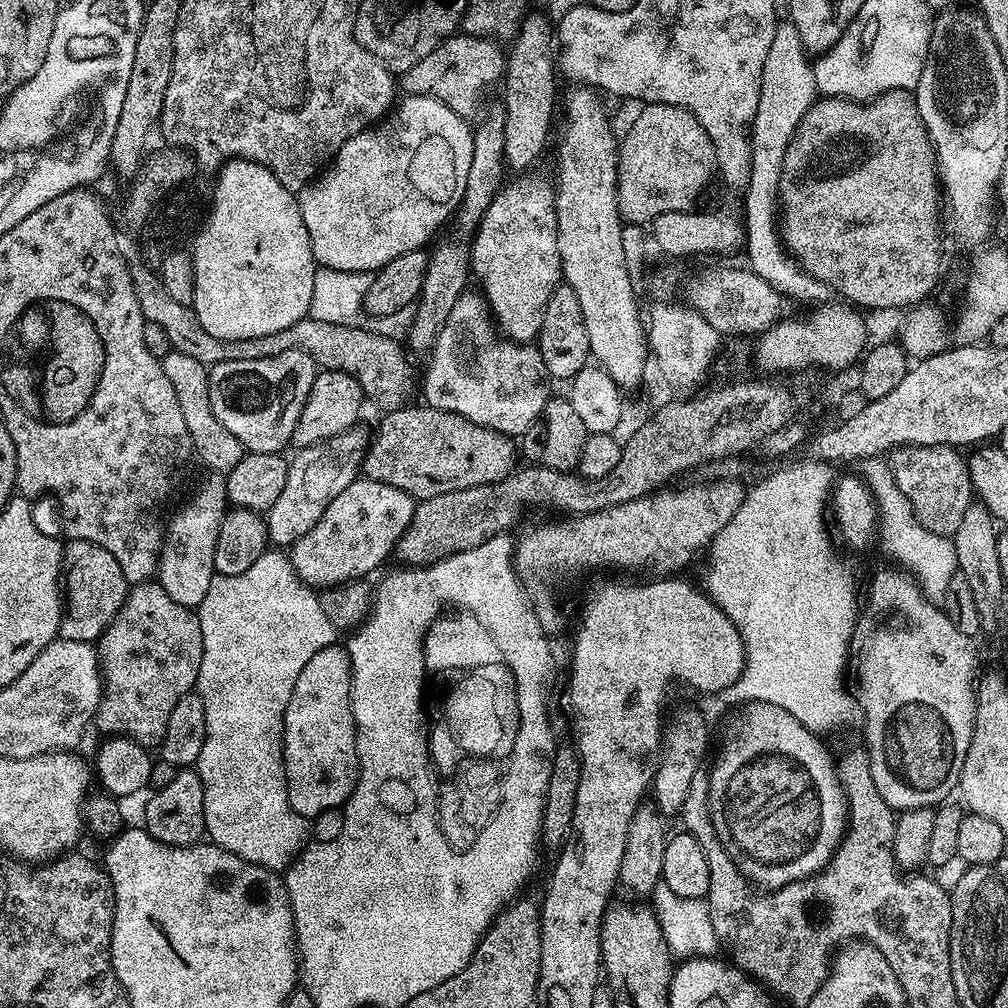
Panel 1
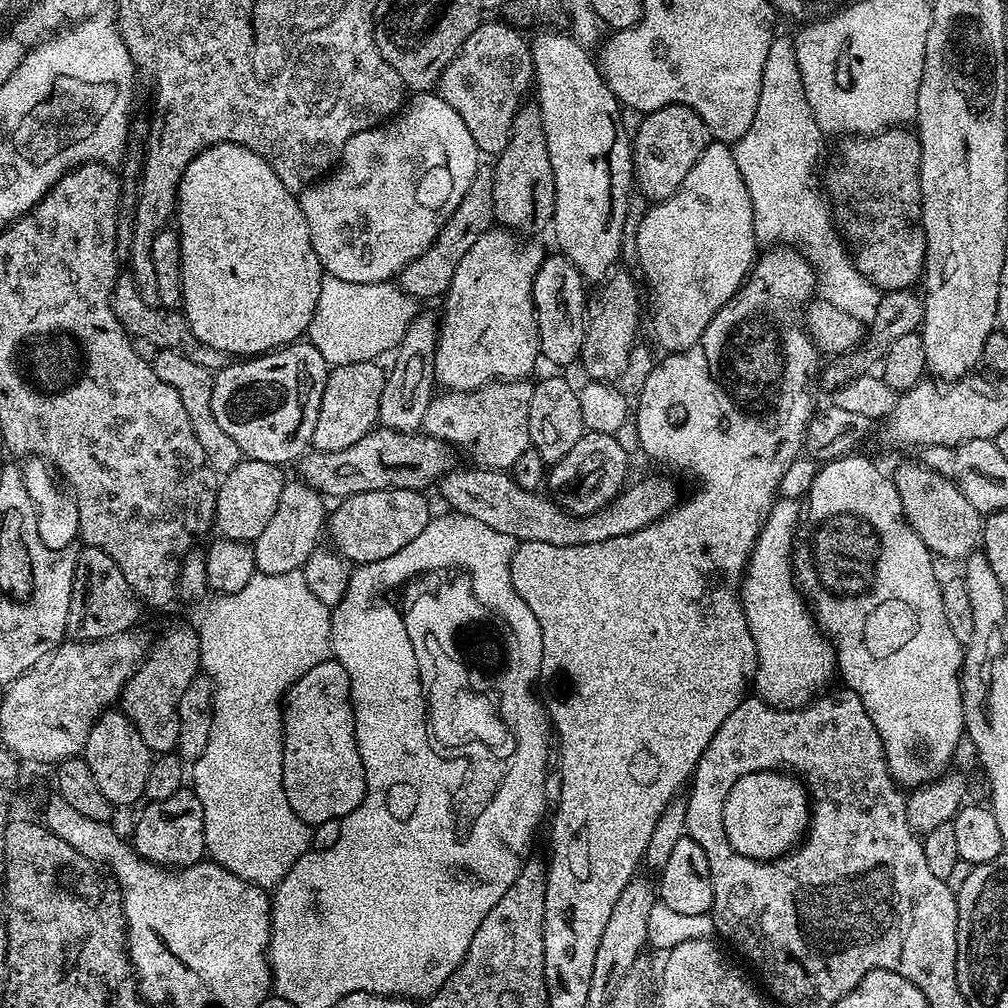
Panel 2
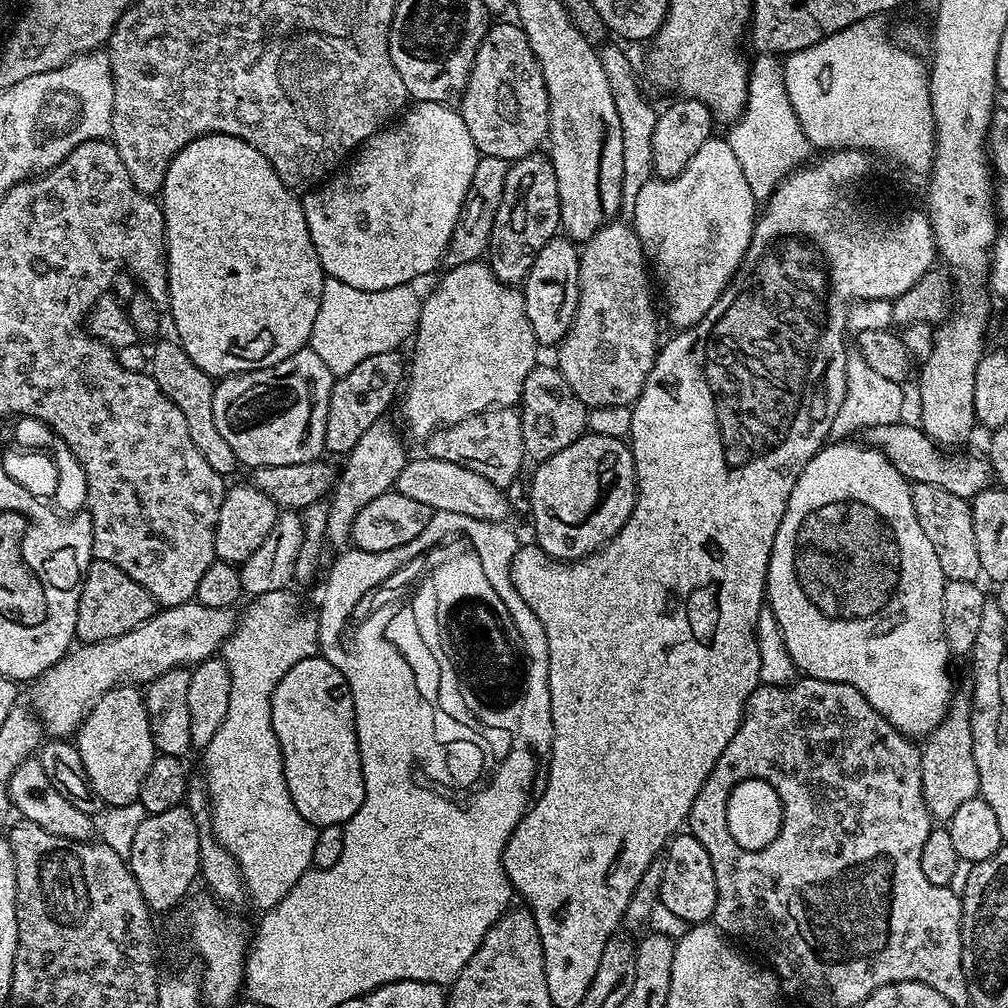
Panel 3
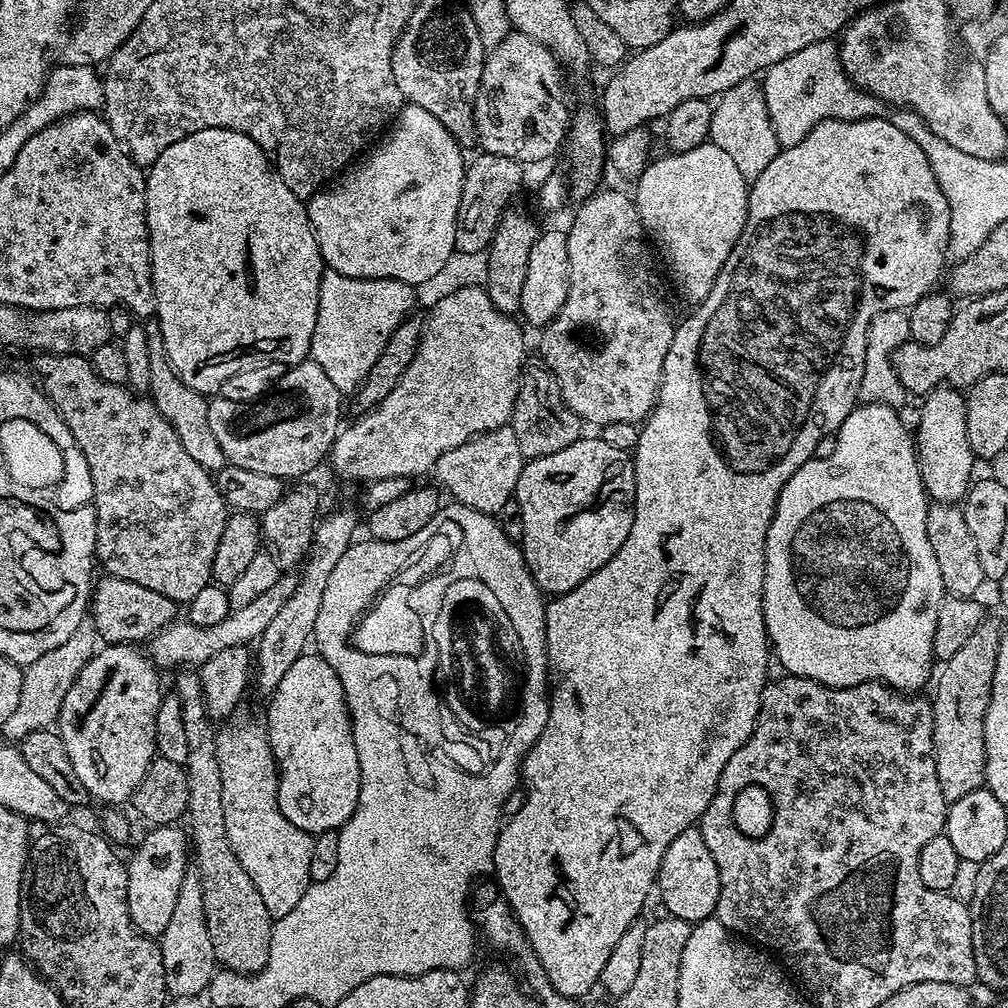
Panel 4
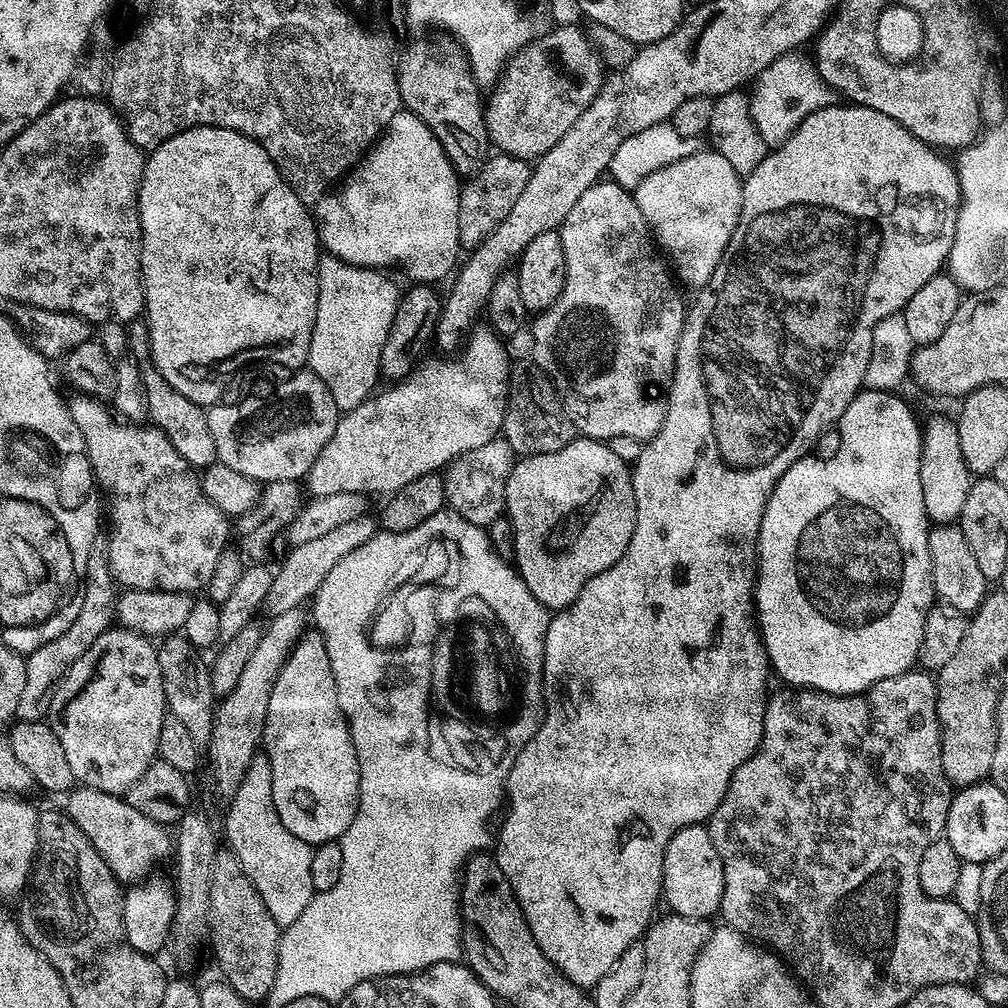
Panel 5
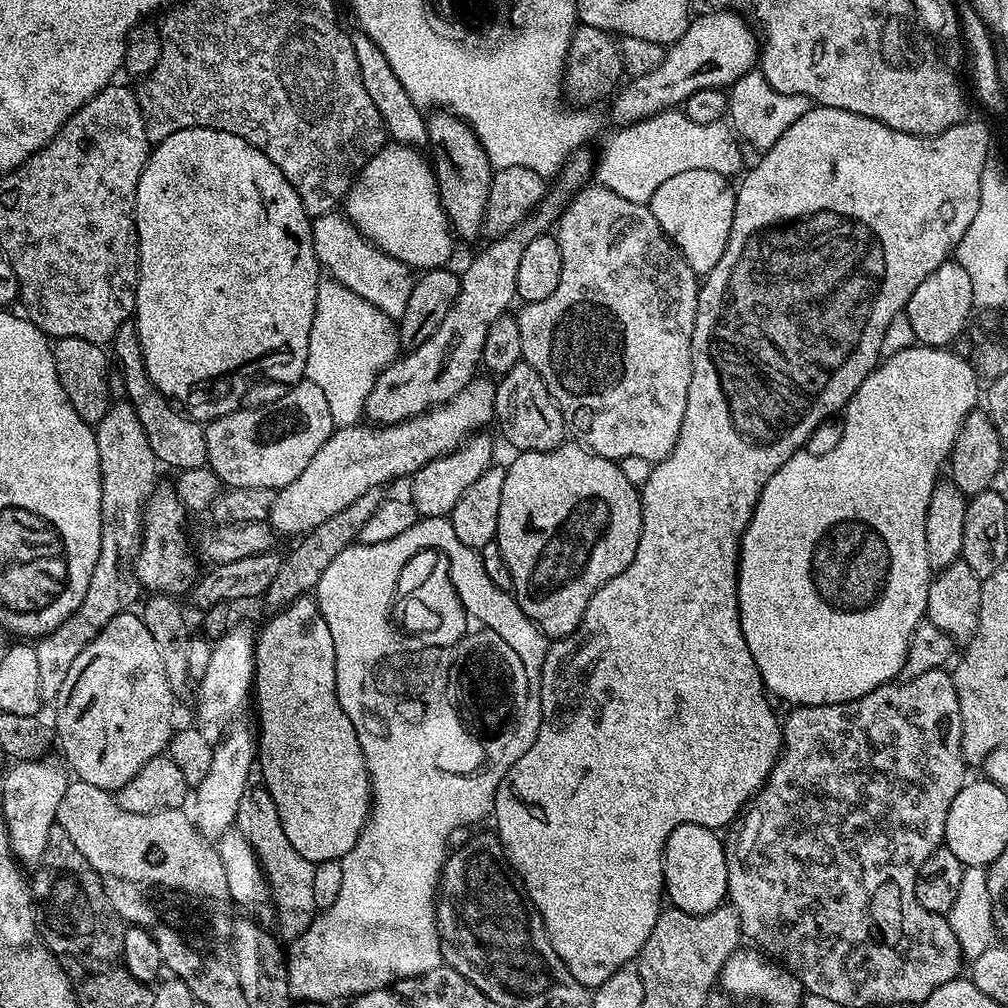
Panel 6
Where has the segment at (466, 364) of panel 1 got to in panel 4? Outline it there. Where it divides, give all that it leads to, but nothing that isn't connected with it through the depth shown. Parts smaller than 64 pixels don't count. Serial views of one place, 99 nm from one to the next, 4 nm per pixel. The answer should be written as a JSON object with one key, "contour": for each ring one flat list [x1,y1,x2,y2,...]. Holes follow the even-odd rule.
{"contour":[[512,427,495,428,462,442,462,446,454,446,454,450,438,457,434,469,435,483,445,493,448,491,452,495,449,497,457,504,465,504,479,512,498,514,506,501,514,496,525,463,526,457,522,450,518,450,518,438,514,438]]}

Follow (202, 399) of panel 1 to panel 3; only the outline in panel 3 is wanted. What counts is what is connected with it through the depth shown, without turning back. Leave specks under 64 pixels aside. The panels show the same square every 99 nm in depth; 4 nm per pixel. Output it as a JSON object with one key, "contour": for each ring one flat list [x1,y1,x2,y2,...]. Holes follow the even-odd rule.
{"contour":[[157,339,156,345,150,348,150,374,158,382,158,386,182,410,183,417,186,418,186,427,190,430,190,438,194,446,198,446,198,451,202,453,202,458,206,458,207,464,214,469,218,475,225,478,238,468,238,461,234,454,234,449,222,438,218,426,214,426,214,390,216,384,213,377,207,376,186,354,186,350,175,339]]}

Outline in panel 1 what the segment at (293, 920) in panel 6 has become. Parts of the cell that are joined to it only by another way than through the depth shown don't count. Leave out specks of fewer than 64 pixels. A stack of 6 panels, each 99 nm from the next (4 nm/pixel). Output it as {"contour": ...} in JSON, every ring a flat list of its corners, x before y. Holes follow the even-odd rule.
{"contour":[[266,550,246,570,246,574,237,576,213,576,210,582,210,590,206,590,206,598,202,598,198,609,200,625,202,626,202,666,198,670,195,691,200,693,202,702,206,706,206,742,202,742,202,754,197,758,194,768,200,774,200,781,204,787,204,826,207,837,213,844,234,853,244,861,254,865,261,865,272,871,285,871,293,860,307,847,310,840,310,824,307,817,298,814,289,806,288,783,285,780,284,766,284,722,285,710,289,704,290,695,293,694,294,684,298,680,306,663,314,658,317,652,326,649,328,645,337,641,338,629,330,622,322,609,319,595,311,585,305,583,296,571,293,570,291,559,280,550]]}

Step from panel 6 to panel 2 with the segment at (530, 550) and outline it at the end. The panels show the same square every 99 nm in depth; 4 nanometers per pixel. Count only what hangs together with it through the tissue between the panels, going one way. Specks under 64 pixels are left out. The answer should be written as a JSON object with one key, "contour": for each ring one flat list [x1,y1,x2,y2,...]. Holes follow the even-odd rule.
{"contour":[[585,431,584,436,578,438,577,444,570,449,570,454,551,465,546,476,547,491,559,498,567,511,589,516,602,510,624,491,629,479,628,452,616,439,615,435]]}

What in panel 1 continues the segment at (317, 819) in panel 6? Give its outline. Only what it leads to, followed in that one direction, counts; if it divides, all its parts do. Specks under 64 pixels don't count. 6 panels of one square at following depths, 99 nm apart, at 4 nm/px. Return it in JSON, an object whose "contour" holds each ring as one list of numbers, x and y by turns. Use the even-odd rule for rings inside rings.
{"contour":[[332,643,306,663,294,684,285,710,284,766,289,806,298,814,314,818,331,808,343,809,360,777,360,756,356,753,356,723,352,713,352,663,347,647]]}

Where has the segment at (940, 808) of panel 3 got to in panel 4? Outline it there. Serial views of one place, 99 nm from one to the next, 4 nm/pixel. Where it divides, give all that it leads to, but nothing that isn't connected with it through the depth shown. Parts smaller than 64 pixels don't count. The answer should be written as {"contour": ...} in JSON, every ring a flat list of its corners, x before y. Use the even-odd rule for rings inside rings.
{"contour":[[991,622,980,624,954,658,943,661,941,668,944,669,936,680,936,693,930,696,938,786,942,786,942,794,949,802,963,798,984,784,984,719,994,682,1000,633,1001,629]]}

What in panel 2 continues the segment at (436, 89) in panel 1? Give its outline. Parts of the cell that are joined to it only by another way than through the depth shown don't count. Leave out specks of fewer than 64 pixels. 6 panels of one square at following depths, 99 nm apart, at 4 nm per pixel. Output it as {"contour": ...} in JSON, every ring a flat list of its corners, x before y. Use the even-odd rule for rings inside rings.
{"contour":[[482,22,444,67,438,81,438,95,466,122,470,138,481,153,499,154,510,142,514,118,534,84,532,50,525,33,507,22]]}

